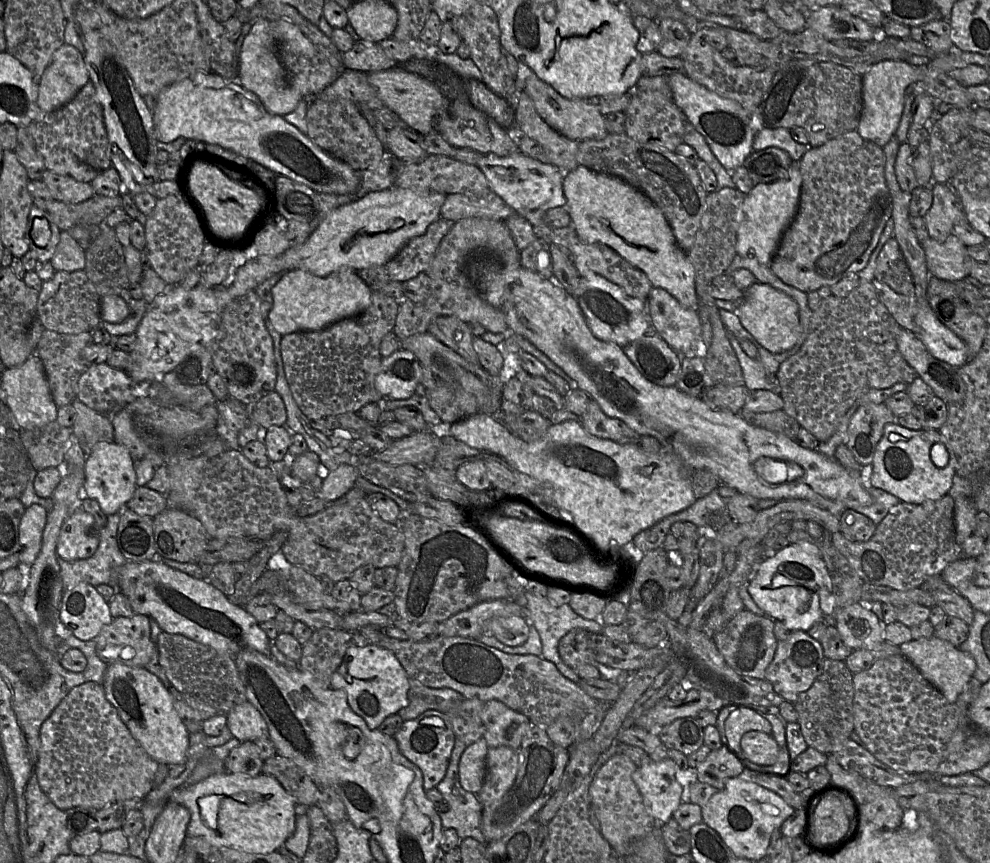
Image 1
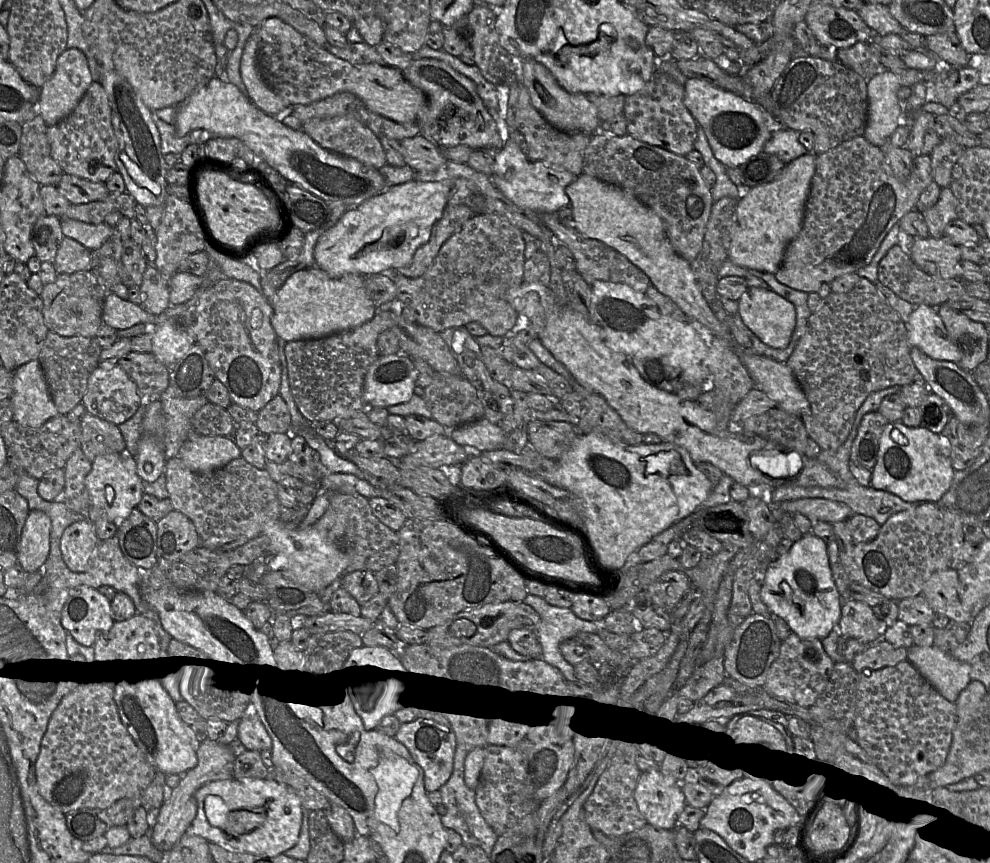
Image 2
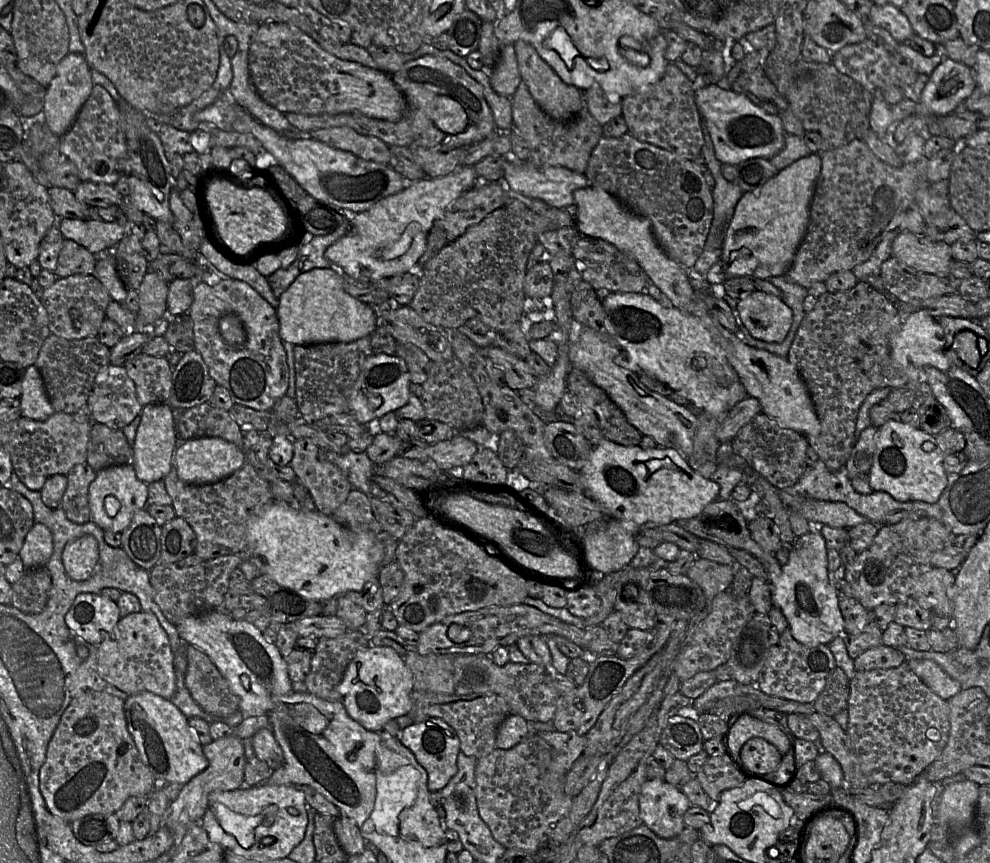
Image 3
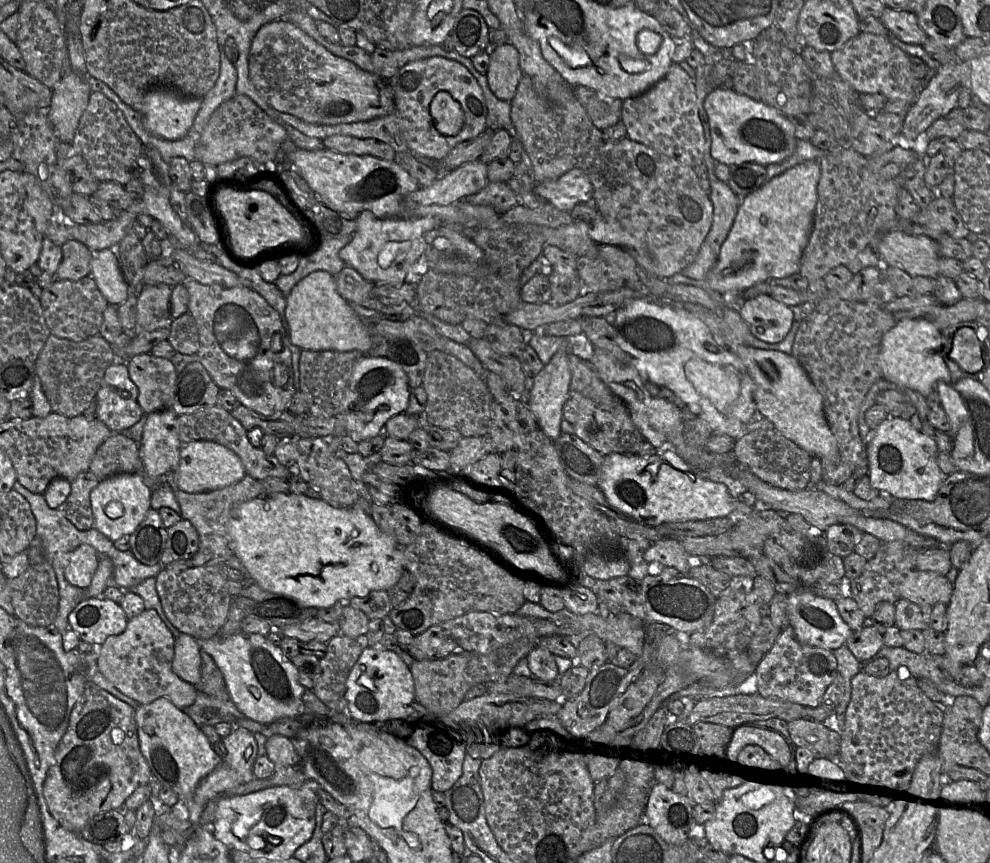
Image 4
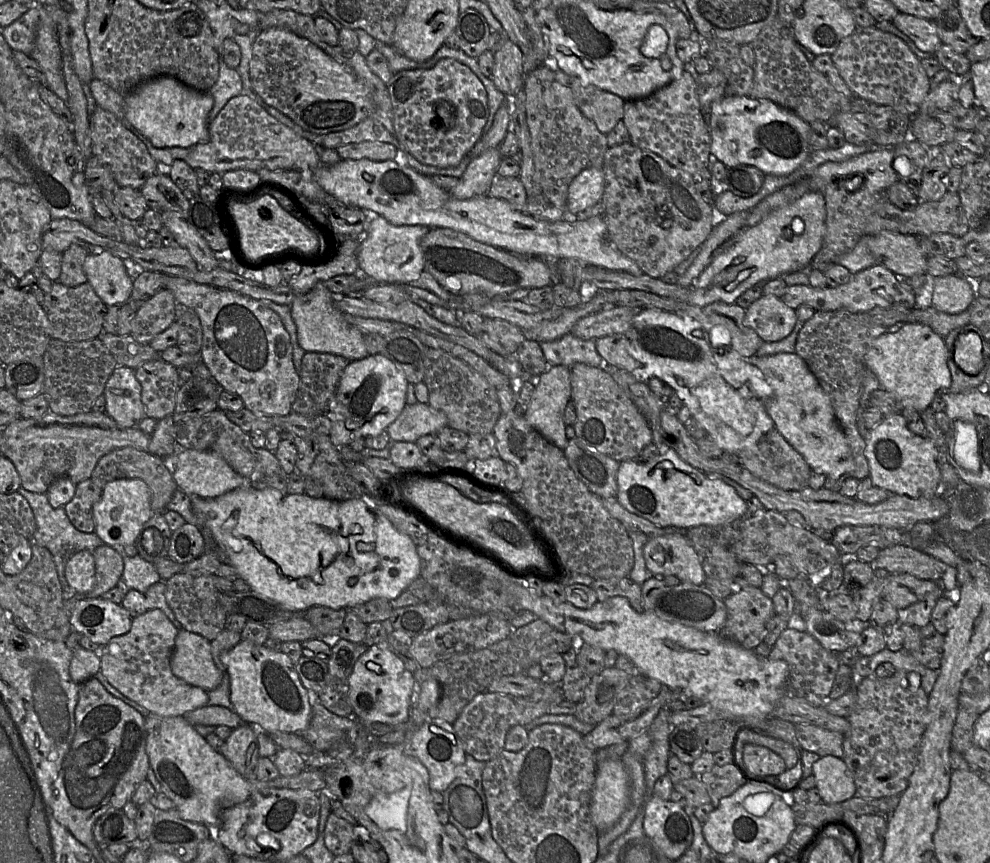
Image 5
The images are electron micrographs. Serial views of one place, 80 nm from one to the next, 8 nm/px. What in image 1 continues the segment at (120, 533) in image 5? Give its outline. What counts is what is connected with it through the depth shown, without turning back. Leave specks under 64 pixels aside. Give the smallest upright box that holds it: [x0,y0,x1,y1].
[83,441,136,516]

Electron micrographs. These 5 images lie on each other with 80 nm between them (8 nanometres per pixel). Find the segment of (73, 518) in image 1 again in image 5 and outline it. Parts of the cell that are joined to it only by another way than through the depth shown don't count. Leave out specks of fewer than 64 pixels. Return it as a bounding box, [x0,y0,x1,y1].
[65,550,96,594]

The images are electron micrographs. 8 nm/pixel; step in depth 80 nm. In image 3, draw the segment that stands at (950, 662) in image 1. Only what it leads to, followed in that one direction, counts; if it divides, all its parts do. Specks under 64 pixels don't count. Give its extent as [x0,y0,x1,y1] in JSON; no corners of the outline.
[907,659,962,700]

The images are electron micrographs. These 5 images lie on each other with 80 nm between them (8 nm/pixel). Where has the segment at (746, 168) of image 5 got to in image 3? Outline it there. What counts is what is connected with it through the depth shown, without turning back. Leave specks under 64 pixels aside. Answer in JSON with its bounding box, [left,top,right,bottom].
[734,158,778,193]

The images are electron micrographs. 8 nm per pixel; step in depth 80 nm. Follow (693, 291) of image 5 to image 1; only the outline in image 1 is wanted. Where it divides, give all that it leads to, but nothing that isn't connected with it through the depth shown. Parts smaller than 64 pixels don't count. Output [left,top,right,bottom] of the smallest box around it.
[736,161,802,265]

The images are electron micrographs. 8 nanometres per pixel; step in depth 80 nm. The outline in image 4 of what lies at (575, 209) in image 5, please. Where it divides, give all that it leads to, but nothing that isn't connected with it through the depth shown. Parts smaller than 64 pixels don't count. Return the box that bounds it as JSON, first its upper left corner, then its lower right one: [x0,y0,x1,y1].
[534,169,593,212]

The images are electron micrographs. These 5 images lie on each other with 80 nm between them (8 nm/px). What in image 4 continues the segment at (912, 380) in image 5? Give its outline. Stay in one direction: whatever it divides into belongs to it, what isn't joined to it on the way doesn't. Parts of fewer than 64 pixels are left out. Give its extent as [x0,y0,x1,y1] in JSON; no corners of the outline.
[879,318,951,398]

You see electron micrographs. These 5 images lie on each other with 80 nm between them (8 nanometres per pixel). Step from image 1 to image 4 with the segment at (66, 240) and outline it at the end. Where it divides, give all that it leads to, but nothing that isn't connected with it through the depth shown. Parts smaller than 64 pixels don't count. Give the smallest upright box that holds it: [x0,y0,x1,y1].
[55,240,94,281]

